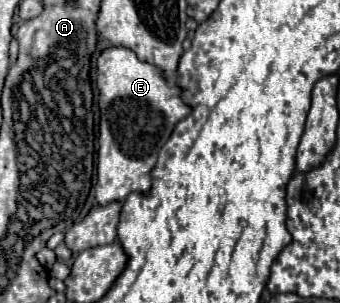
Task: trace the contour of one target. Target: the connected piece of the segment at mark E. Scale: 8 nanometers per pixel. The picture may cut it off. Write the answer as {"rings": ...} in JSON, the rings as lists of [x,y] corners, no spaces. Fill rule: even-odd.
{"rings":[[[107,48],[101,52],[97,60],[97,86],[99,86],[99,108],[101,108],[101,124],[99,124],[99,162],[97,162],[97,202],[107,206],[111,202],[123,202],[131,192],[149,194],[151,188],[151,168],[157,162],[157,154],[171,136],[171,130],[179,120],[189,114],[189,106],[179,98],[179,88],[171,86],[159,68],[141,62],[127,48]]]}

